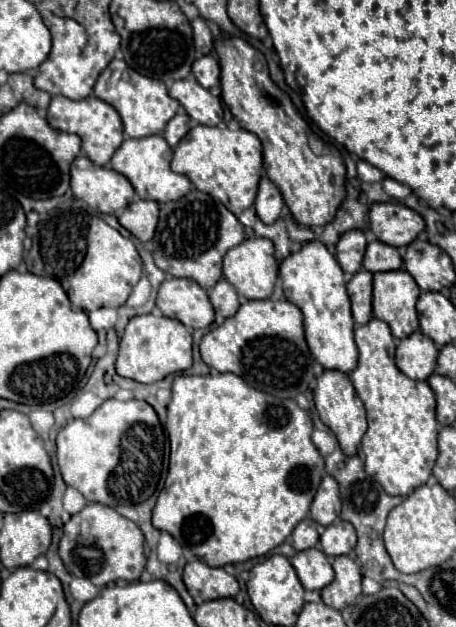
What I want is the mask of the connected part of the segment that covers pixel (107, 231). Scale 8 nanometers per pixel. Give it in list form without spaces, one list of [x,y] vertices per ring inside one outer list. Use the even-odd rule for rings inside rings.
[[[89,216],[89,248],[85,248],[85,260],[81,260],[81,268],[69,276],[69,300],[73,308],[93,310],[111,306],[119,308],[125,304],[133,286],[141,278],[141,256],[135,250],[135,244],[121,236],[115,228],[103,222],[99,216]]]

